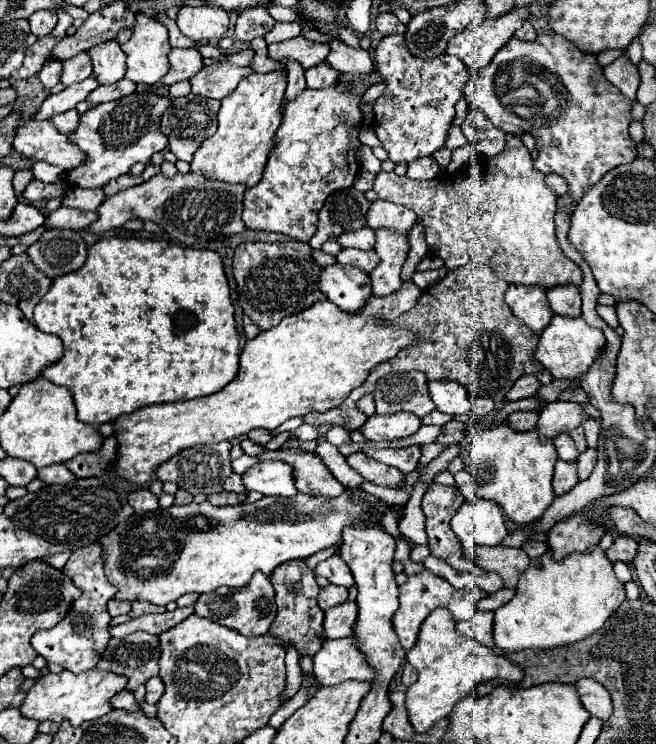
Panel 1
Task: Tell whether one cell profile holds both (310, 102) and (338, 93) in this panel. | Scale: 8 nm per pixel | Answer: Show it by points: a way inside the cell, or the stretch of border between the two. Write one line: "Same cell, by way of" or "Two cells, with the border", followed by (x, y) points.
Same cell, by way of (314, 102)

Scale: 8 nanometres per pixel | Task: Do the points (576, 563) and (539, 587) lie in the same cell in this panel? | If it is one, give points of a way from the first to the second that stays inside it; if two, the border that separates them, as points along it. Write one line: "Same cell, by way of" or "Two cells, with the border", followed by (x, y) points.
Same cell, by way of (556, 571)

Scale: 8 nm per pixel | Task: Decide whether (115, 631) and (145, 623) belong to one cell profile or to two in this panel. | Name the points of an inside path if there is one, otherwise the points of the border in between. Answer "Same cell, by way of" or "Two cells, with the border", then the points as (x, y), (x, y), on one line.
Same cell, by way of (130, 628)

